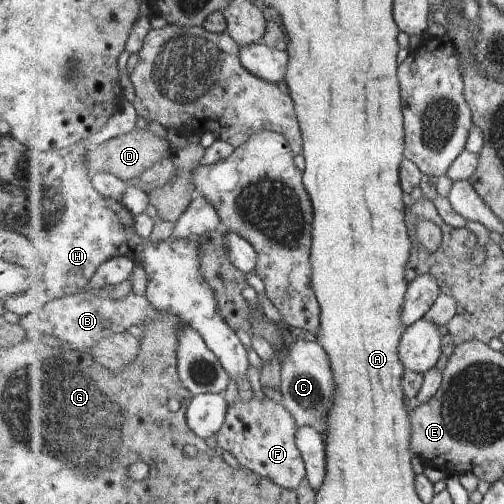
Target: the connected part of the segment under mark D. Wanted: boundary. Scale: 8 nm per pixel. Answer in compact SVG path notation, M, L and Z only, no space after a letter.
M135 129L129 134L118 136L99 146L94 146L92 151L87 154L86 160L87 166L91 168L92 177L99 173L113 173L121 180L127 181L140 178L144 172L171 154L171 144L165 137L156 136L147 129Z

